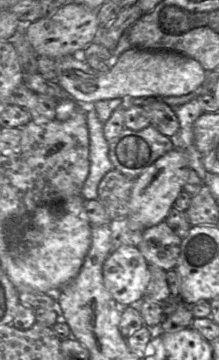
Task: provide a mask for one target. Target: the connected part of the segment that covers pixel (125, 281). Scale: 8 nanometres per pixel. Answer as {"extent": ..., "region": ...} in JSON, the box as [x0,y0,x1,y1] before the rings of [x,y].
{"extent":[103,246,150,309],"region":[[[121,246],[105,260],[103,281],[121,309],[129,305],[139,308],[150,281],[149,264],[137,247]]]}

